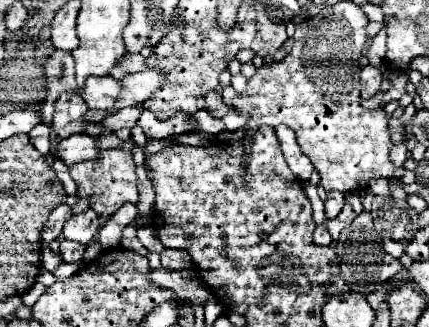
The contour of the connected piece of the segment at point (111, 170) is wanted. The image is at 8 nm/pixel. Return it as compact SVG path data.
M120 148L100 150L100 158L94 161L84 161L70 168L70 176L78 186L78 196L90 198L90 206L100 214L100 216L112 216L122 204L138 202L138 190L136 190L136 172L134 172L134 162L132 154Z

